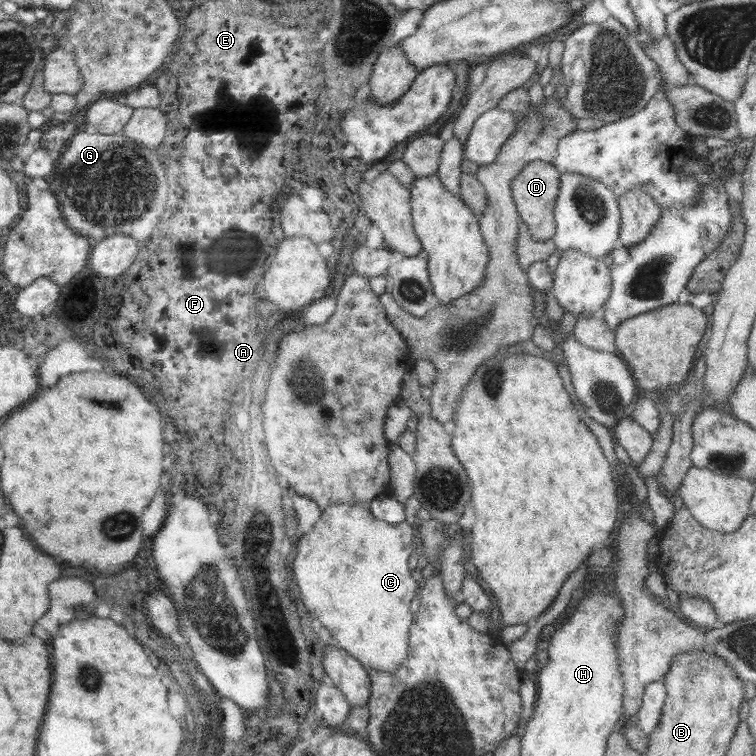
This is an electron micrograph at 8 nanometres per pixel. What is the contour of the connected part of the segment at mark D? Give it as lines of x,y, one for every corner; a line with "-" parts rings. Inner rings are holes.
544,161
526,163
512,179
511,191
520,218
527,224
534,240
544,242
552,239
556,232
554,216
555,202
560,188
560,174
552,164

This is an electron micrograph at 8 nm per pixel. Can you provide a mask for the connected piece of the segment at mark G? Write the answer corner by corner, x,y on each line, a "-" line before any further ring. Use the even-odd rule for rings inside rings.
92,130
76,133
66,149
56,156
51,174
50,190
62,206
65,223
84,236
94,234
94,238
106,238
110,234
126,234
136,240
146,240
154,224
158,224
158,216
162,216
162,208
154,204
158,192
166,188
162,164
154,160
154,152
123,134
105,135

